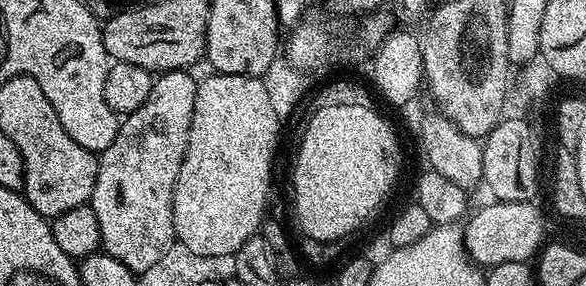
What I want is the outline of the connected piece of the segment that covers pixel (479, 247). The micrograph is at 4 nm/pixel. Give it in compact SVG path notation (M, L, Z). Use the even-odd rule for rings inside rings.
M501 200L490 203L484 208L477 209L475 213L472 211L462 225L463 244L467 248L468 256L487 270L501 262L530 261L544 243L543 220L545 216L540 205L530 204L523 200Z

